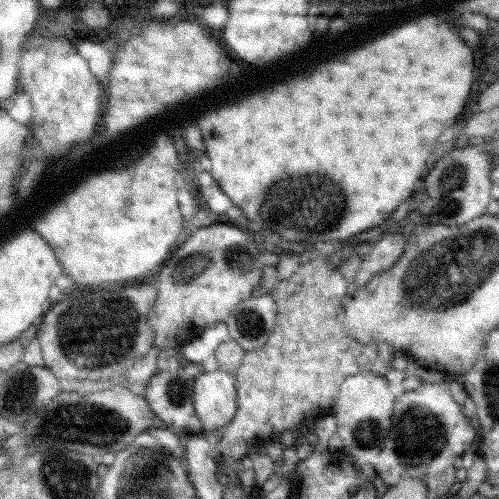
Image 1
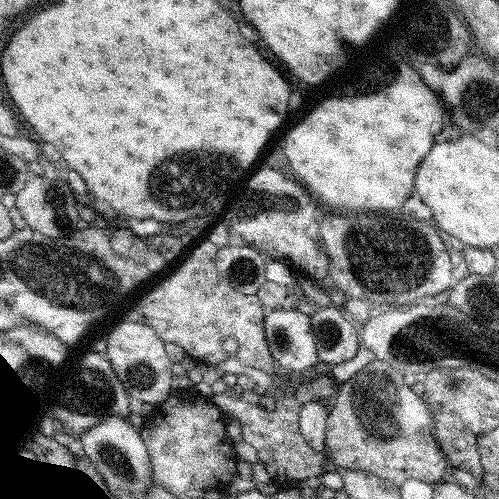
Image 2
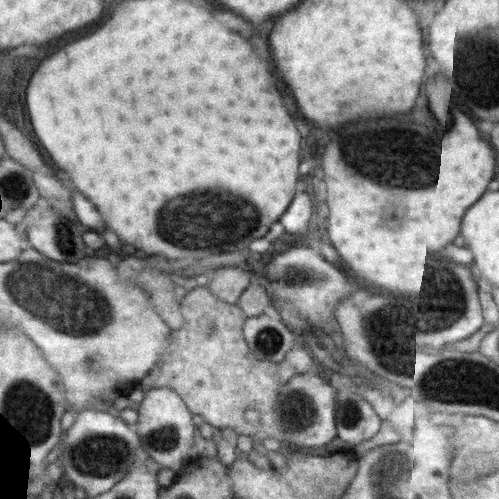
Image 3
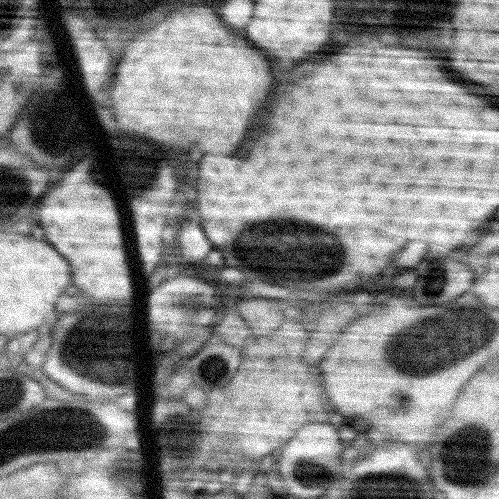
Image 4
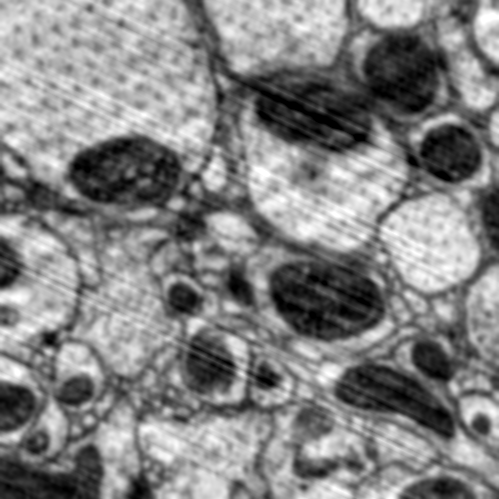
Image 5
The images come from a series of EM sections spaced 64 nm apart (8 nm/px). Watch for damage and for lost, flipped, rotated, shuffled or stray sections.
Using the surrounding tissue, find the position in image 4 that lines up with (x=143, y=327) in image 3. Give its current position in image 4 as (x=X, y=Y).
(x=347, y=363)

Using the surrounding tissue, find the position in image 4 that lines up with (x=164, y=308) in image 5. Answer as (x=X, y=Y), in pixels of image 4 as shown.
(x=230, y=382)

